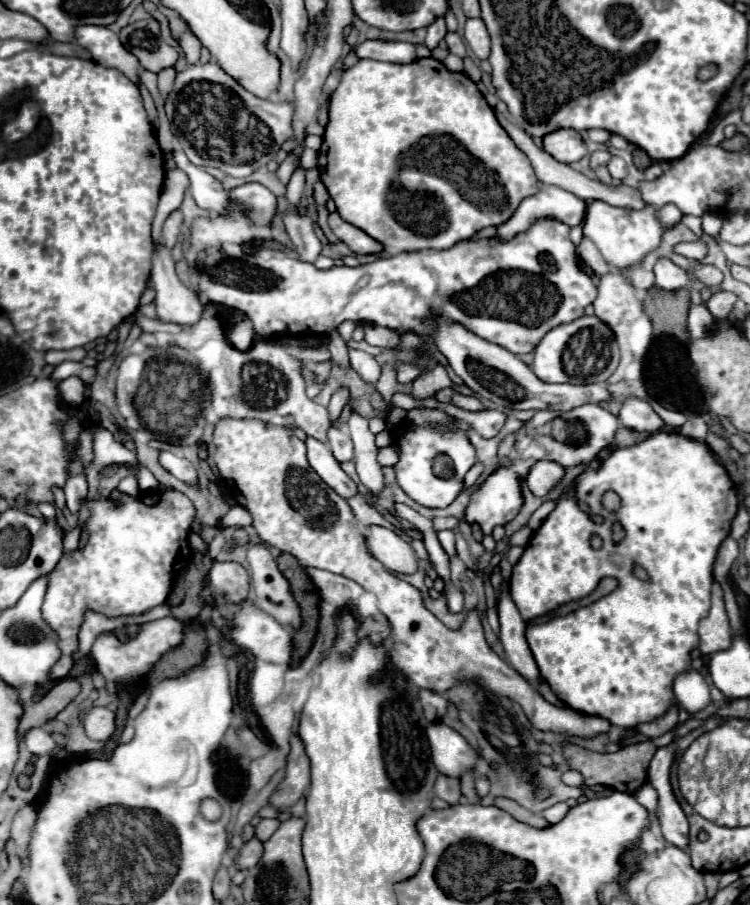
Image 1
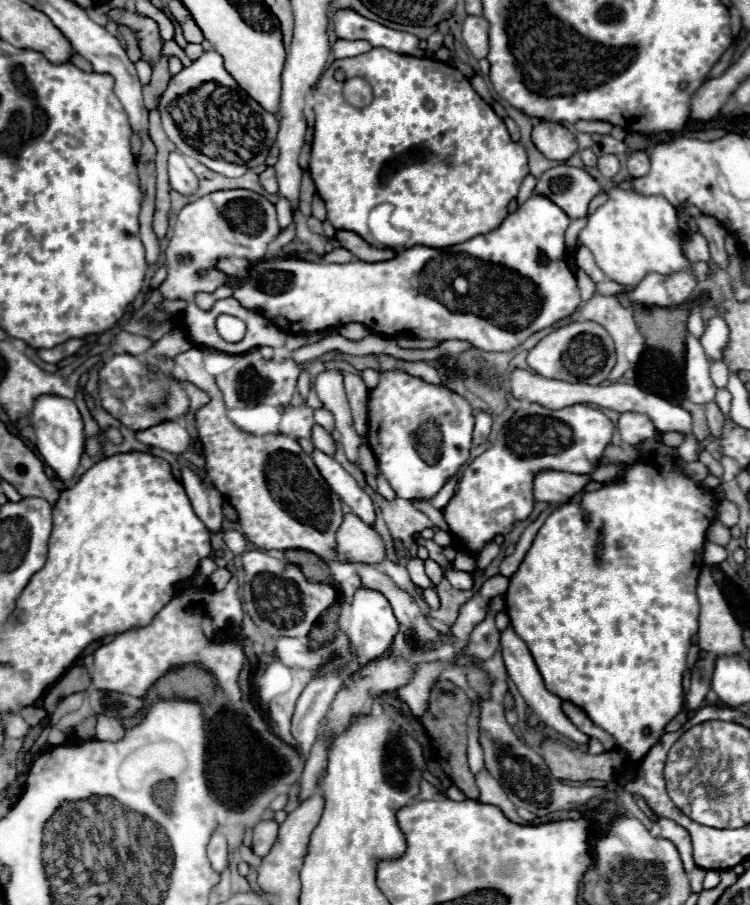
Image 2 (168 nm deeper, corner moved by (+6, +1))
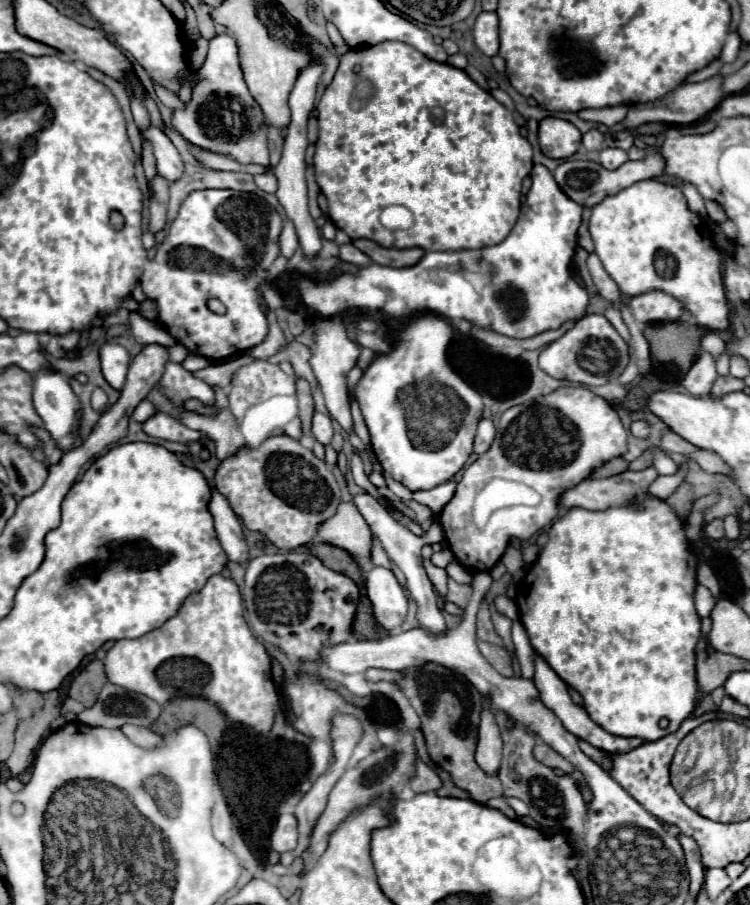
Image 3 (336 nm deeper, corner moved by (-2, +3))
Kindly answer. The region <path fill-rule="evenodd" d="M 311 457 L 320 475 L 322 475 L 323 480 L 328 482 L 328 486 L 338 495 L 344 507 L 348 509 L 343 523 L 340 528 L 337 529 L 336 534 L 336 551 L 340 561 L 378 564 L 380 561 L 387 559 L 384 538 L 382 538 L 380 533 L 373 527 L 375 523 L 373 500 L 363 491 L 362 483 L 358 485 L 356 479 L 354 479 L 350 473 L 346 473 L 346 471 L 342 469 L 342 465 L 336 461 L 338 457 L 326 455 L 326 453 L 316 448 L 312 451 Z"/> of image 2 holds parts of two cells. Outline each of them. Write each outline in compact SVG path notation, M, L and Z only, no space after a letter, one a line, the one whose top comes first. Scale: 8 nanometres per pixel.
M316 448L312 451L311 457L323 480L328 482L328 486L338 495L344 507L360 517L364 523L373 526L375 523L373 500L363 491L362 483L358 485L356 479L342 469L342 465L336 461L338 457L326 455Z
M346 511L342 525L337 529L336 539L340 561L378 564L387 559L384 538L350 511Z

